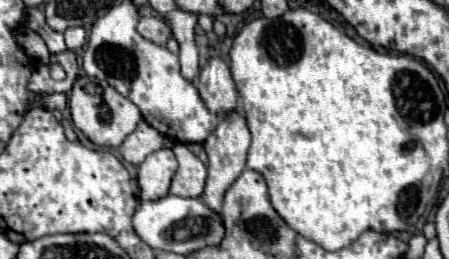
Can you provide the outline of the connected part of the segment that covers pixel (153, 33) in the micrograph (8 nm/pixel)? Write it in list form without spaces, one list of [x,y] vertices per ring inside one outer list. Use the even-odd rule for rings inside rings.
[[[139,17],[139,23],[137,23],[137,33],[157,45],[165,45],[167,39],[171,37],[171,29],[169,25],[159,19],[159,17]]]

